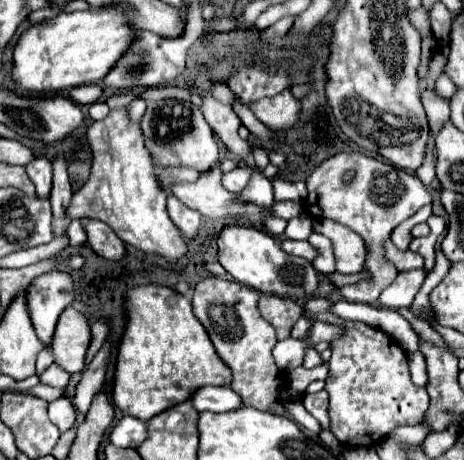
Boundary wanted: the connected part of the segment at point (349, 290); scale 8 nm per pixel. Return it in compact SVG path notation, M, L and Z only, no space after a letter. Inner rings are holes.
M341 152L321 166L317 166L311 176L305 180L307 184L307 198L317 198L317 206L321 210L321 218L345 224L353 232L357 232L367 246L367 258L363 272L369 276L359 280L357 284L341 286L341 296L347 302L363 302L375 304L379 294L395 280L399 274L397 268L387 260L385 240L391 238L393 228L397 228L407 216L415 214L421 206L431 202L431 194L421 184L421 180L409 172L403 172L391 164L379 162L373 156L363 152ZM353 170L353 180L345 182L345 172Z

